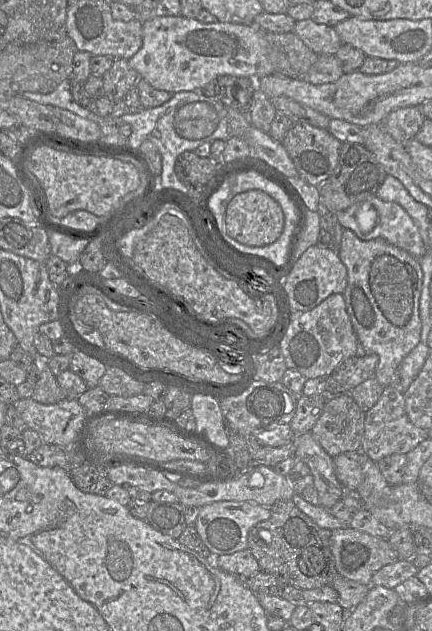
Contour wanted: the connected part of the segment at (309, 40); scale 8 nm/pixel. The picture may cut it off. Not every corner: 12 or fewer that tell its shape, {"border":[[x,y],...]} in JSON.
{"border":[[311,18],[293,32],[318,55],[335,55],[342,45],[333,26]]}

